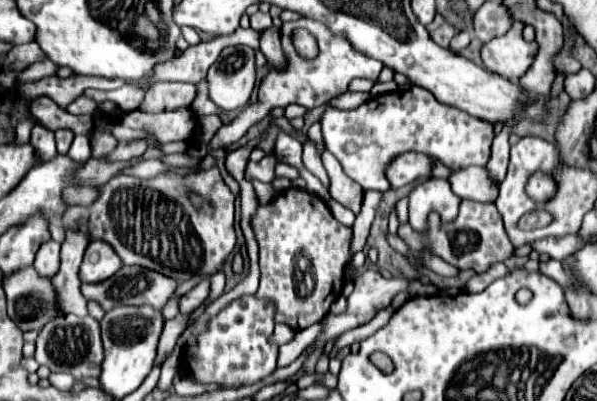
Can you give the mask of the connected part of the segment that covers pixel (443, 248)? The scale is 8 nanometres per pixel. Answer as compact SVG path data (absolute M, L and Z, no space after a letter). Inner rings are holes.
M462 200L460 212L452 224L440 224L440 216L428 214L428 236L432 240L432 254L440 256L444 262L456 266L458 270L486 272L492 264L504 262L512 256L514 248L508 240L506 228L500 220L500 212L494 204L480 204L472 200Z

